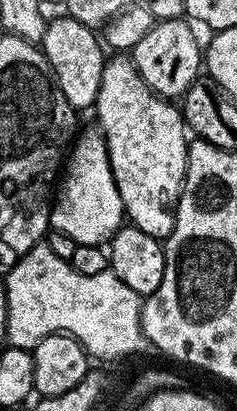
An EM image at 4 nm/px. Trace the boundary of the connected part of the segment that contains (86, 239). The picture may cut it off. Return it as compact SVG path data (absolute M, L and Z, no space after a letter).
M91 126L76 135L61 172L61 183L51 206L51 228L61 234L69 234L76 245L103 246L124 227L125 213L117 182L109 162L109 150L103 132Z

